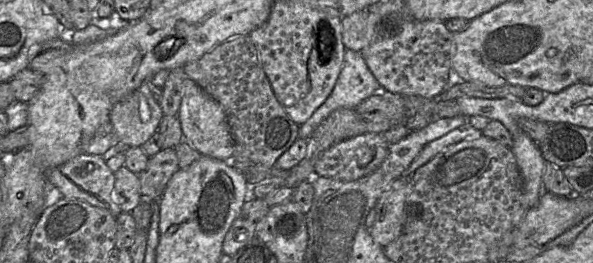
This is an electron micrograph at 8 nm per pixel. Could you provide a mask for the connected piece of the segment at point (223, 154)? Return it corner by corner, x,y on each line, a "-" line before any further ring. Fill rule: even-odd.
187,77
183,81
183,95
177,117
182,128
183,139
202,156
222,161
232,159
234,139
223,109
202,88

